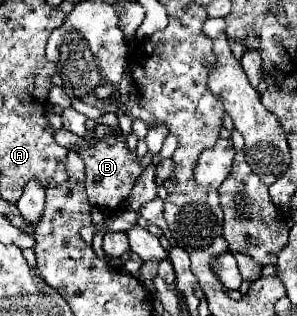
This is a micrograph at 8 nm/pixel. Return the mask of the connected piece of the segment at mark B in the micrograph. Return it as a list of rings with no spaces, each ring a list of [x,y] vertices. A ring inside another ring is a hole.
[[[117,132],[115,138],[117,138],[115,144],[107,144],[107,136],[105,136],[101,140],[97,140],[97,144],[91,148],[75,148],[75,152],[85,162],[85,188],[87,188],[89,202],[101,210],[119,210],[121,204],[127,200],[135,180],[145,170],[145,164],[137,156],[137,152],[131,152],[127,148],[123,134]]]

